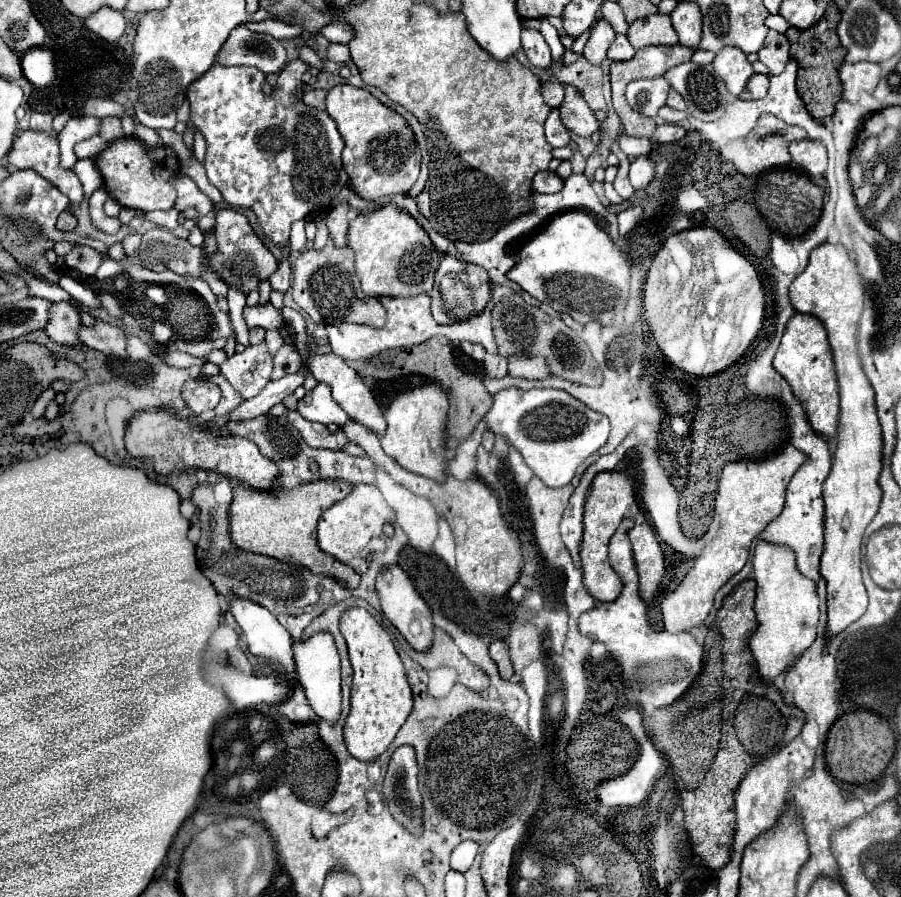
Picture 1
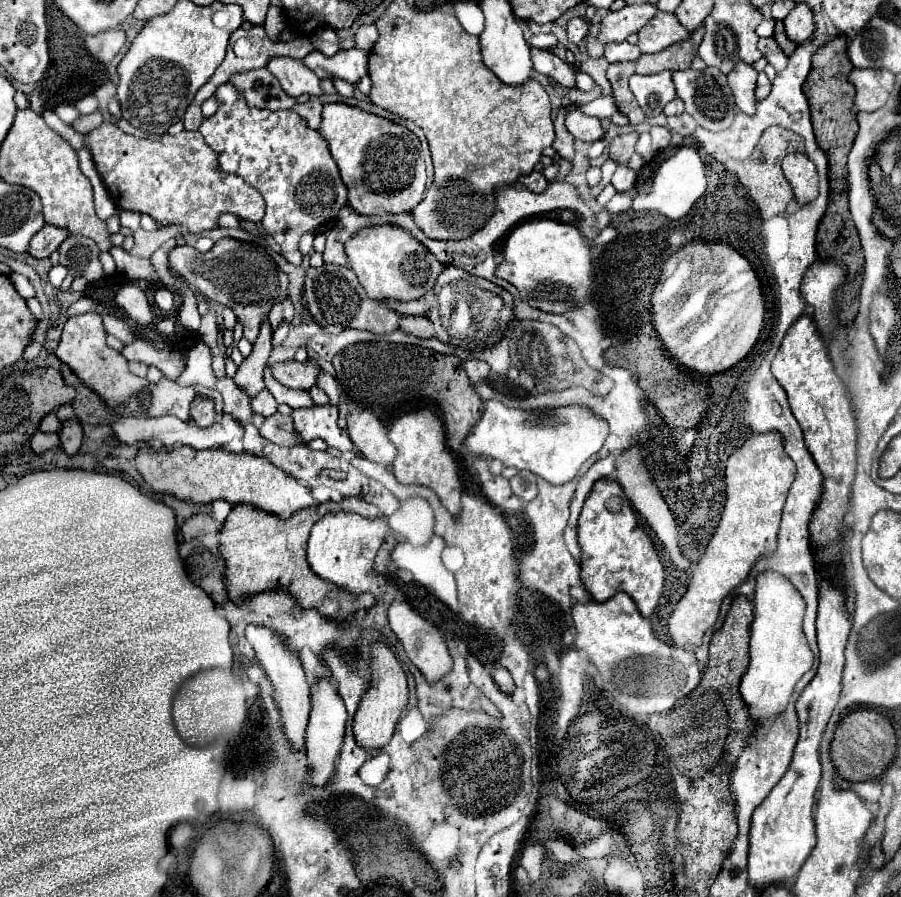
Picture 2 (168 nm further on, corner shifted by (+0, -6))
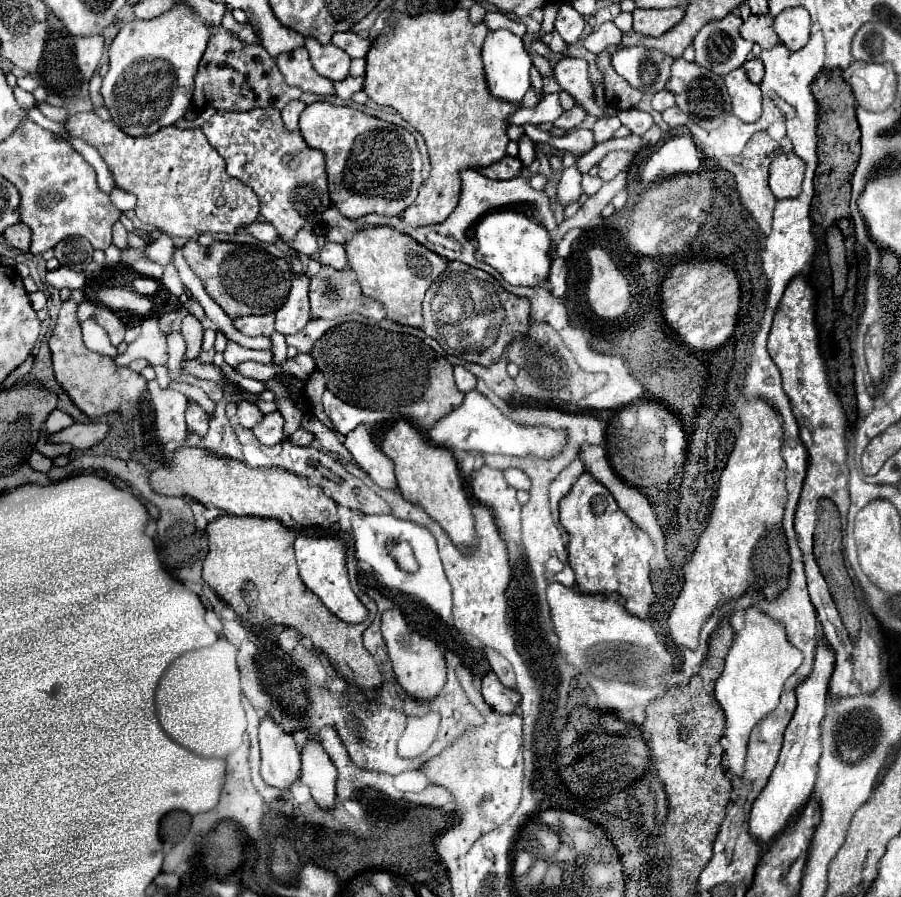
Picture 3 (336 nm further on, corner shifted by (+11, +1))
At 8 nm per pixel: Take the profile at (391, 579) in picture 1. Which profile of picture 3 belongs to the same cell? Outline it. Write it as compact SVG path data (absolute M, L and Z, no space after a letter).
M390 609L390 611L382 613L382 637L386 641L388 655L394 665L394 673L396 673L398 683L410 695L414 695L422 701L436 697L446 683L446 659L440 653L438 645L432 639L412 631L398 609Z

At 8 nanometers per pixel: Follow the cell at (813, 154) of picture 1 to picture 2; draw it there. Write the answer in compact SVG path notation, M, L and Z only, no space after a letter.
M789 154L781 166L783 166L785 178L789 180L795 192L795 200L799 206L805 206L807 202L817 198L819 194L817 170L813 162L807 158L807 154Z

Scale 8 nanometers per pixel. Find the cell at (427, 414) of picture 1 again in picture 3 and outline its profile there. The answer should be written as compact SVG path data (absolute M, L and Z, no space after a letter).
M406 419L396 421L396 425L384 435L382 451L394 463L394 473L398 479L400 493L408 501L414 501L422 509L426 509L426 513L442 525L442 529L450 535L450 539L458 547L474 543L476 539L474 517L472 517L470 503L464 493L456 459L452 457L452 453L446 447L434 447L426 439L426 435L420 429L416 429L412 423L408 423Z

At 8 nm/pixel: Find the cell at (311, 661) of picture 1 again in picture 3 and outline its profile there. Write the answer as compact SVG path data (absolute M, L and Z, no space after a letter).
M308 735L300 757L300 781L310 787L310 793L320 807L332 809L336 797L336 767L316 735Z

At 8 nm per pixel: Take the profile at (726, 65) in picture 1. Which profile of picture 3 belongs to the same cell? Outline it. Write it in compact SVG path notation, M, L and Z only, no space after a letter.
M734 69L724 77L728 95L732 99L732 113L740 117L746 123L752 123L760 117L762 113L762 97L760 97L760 87L750 83L746 77L746 71Z

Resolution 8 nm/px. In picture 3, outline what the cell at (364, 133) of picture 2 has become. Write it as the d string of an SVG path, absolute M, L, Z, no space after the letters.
M326 101L310 103L302 111L300 131L304 141L326 155L328 189L334 207L348 219L368 213L402 215L416 199L422 185L422 159L410 131L376 119L352 107L336 107Z

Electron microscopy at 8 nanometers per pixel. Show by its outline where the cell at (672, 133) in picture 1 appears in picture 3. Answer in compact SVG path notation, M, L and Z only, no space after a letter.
M628 109L628 111L618 111L618 117L622 121L624 127L628 127L634 135L644 135L652 125L652 115L650 113L642 113L638 109Z

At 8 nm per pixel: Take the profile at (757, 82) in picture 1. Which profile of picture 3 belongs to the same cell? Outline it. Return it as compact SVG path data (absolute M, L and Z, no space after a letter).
M760 59L746 61L742 67L746 69L746 75L748 75L748 79L750 79L752 83L760 83L760 81L762 81L762 77L764 77L764 65L762 65Z

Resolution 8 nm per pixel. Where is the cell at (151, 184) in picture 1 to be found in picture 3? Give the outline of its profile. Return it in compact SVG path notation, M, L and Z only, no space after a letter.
M94 111L76 113L66 129L72 137L96 147L112 171L118 189L138 197L136 217L164 233L190 239L206 231L236 233L242 225L256 221L258 197L240 179L226 173L224 159L214 151L200 129L164 127L154 135L126 135L112 121L102 121Z

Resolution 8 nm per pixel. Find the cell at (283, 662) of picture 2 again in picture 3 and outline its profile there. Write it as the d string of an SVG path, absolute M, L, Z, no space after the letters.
M270 715L260 723L262 779L278 789L286 789L300 775L300 751L292 733L284 731Z

